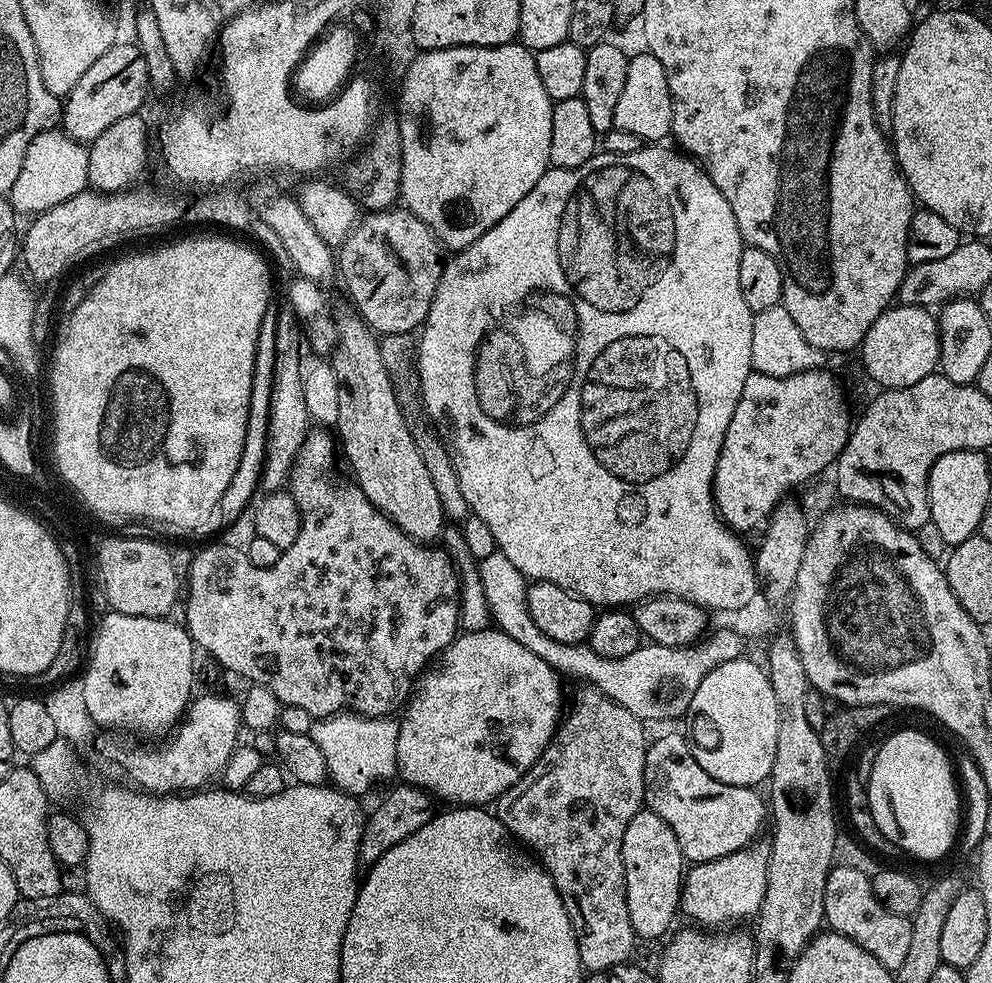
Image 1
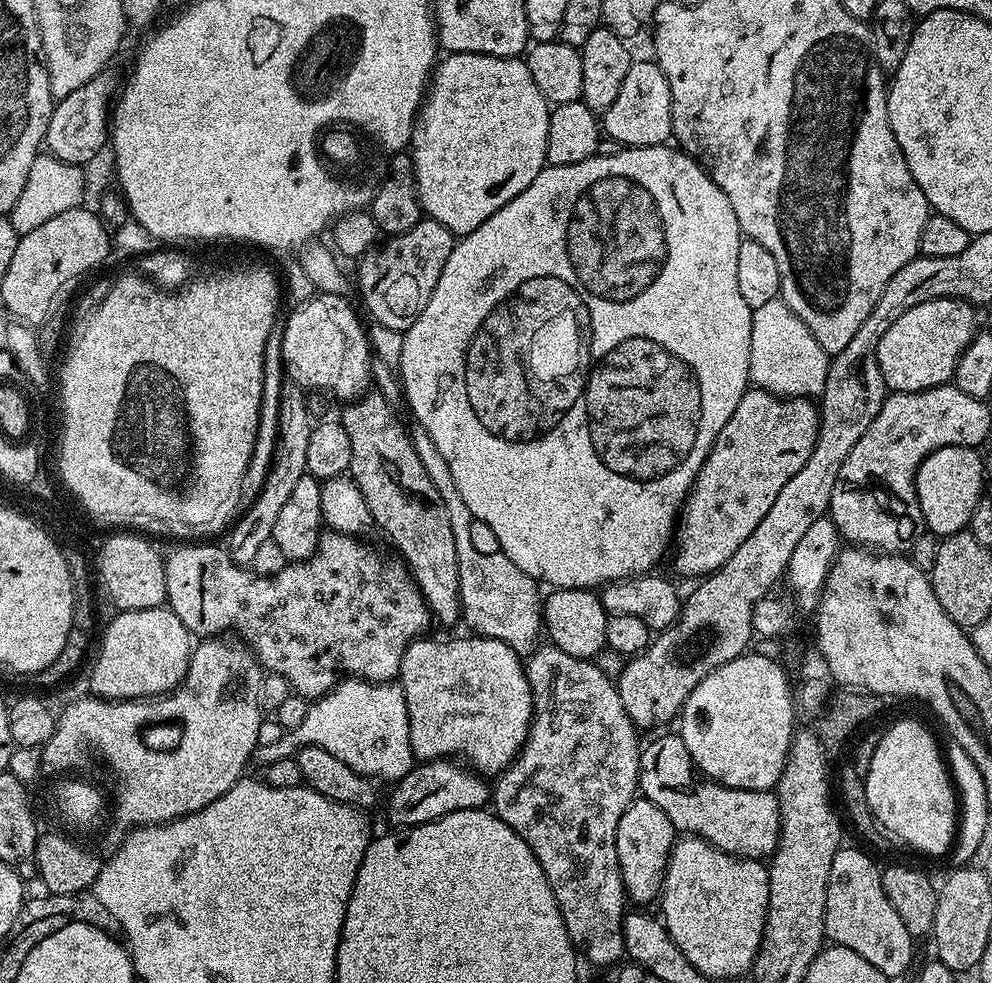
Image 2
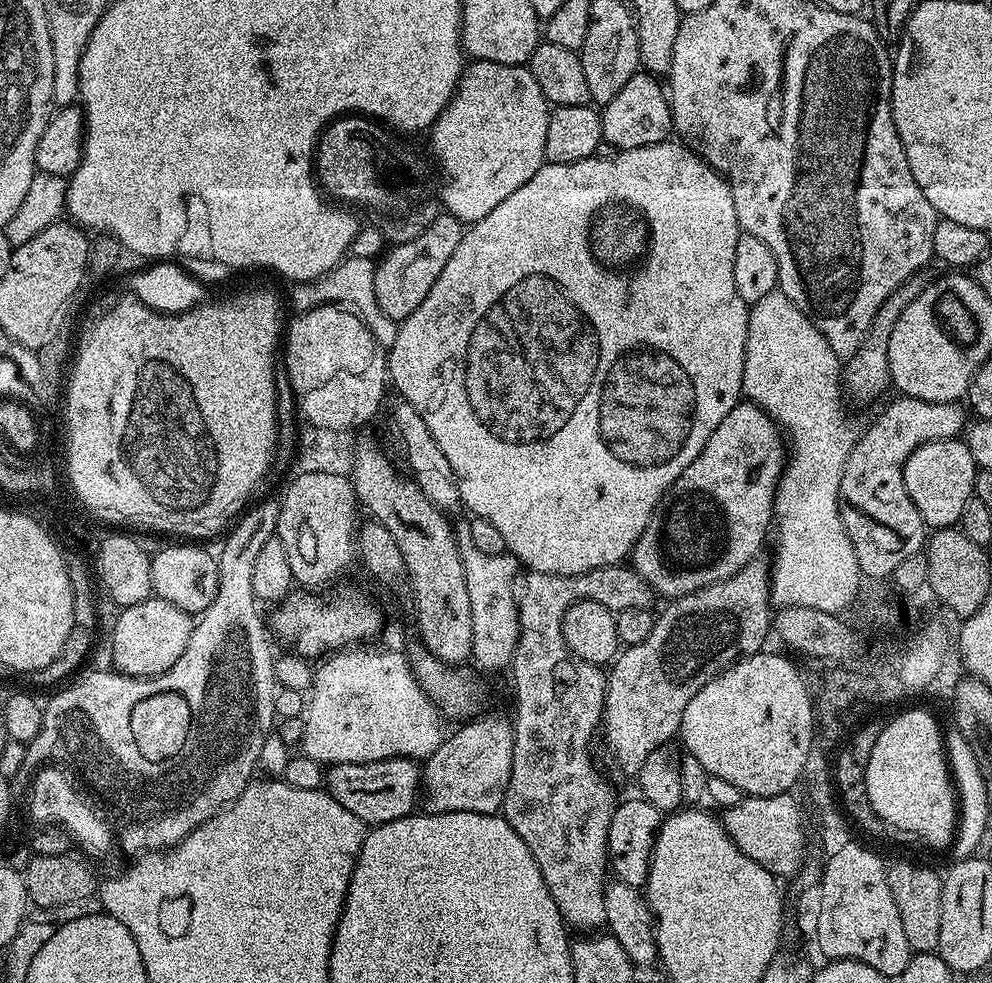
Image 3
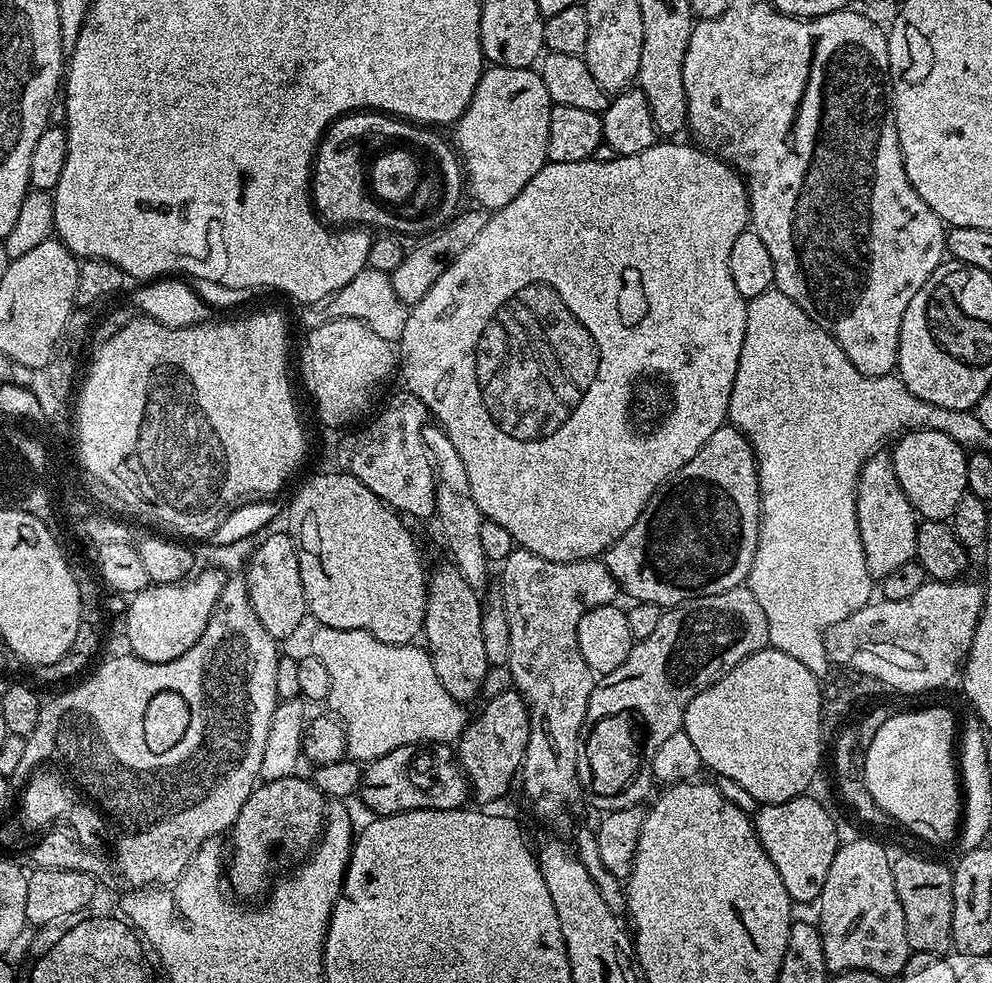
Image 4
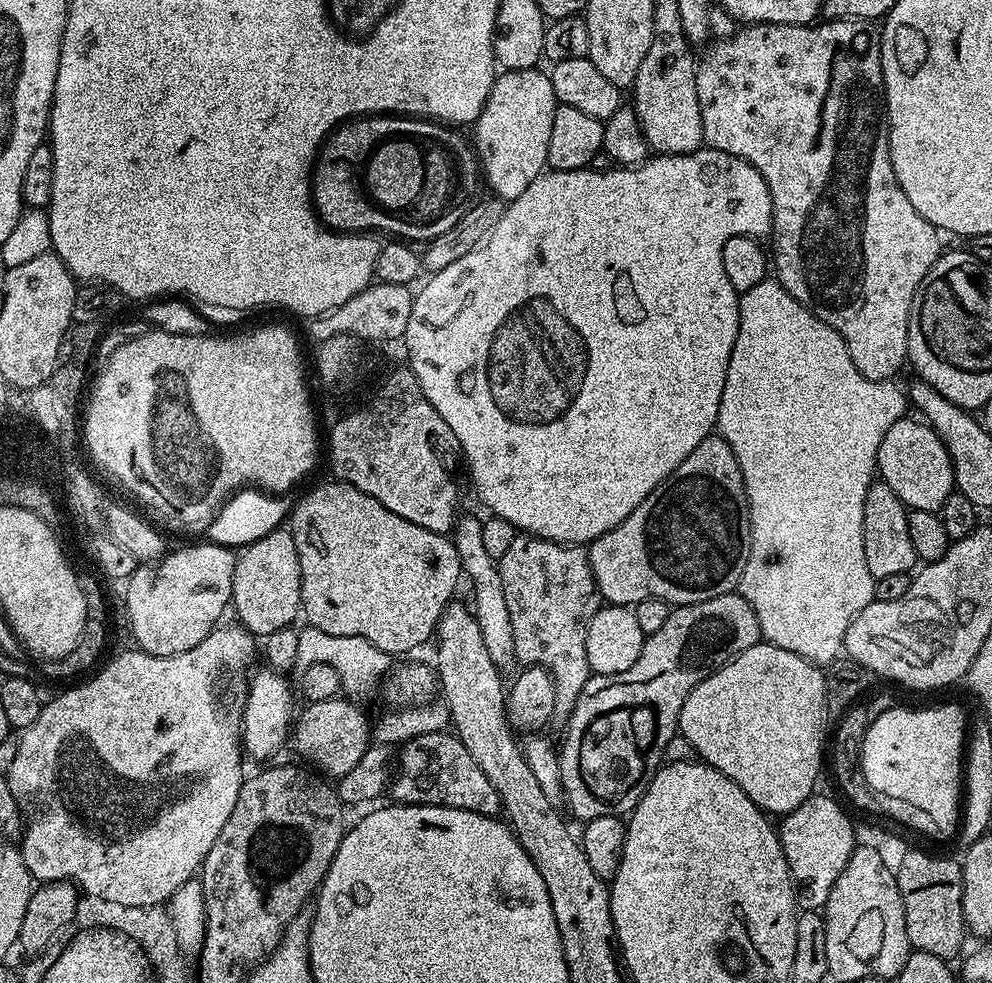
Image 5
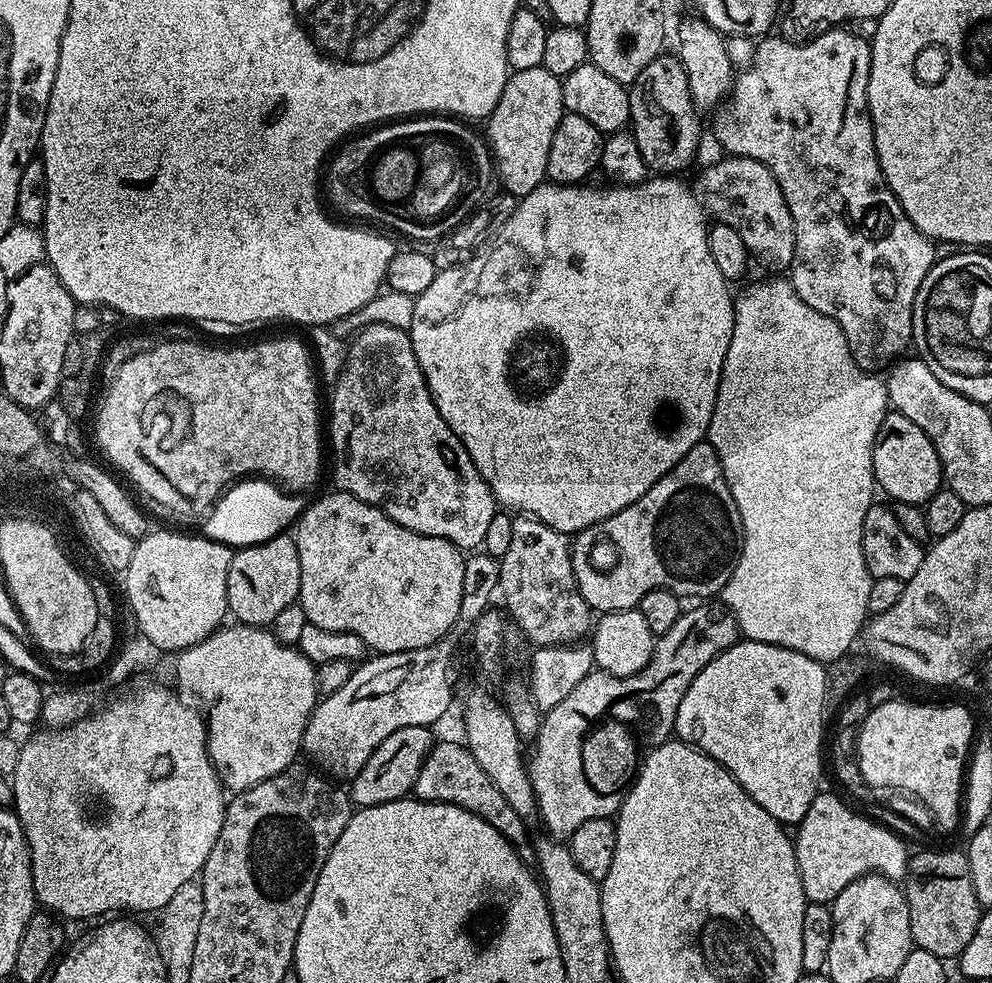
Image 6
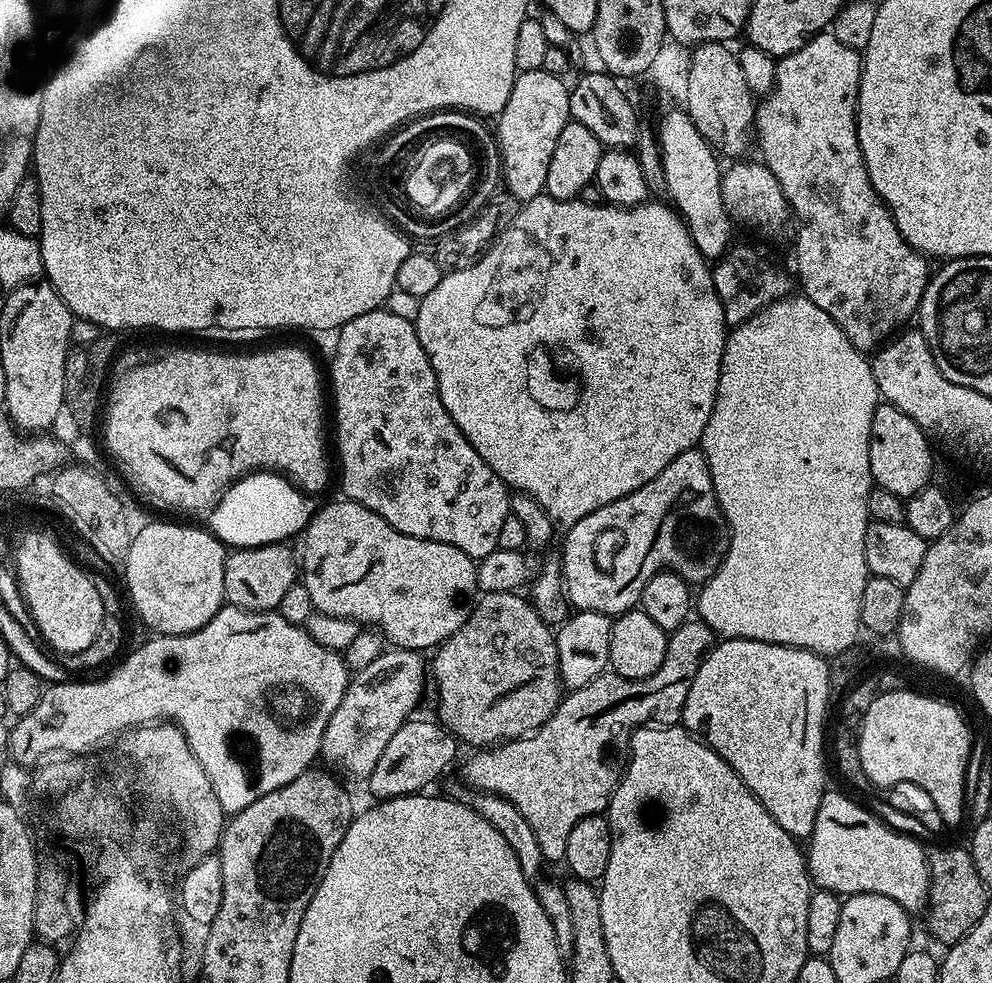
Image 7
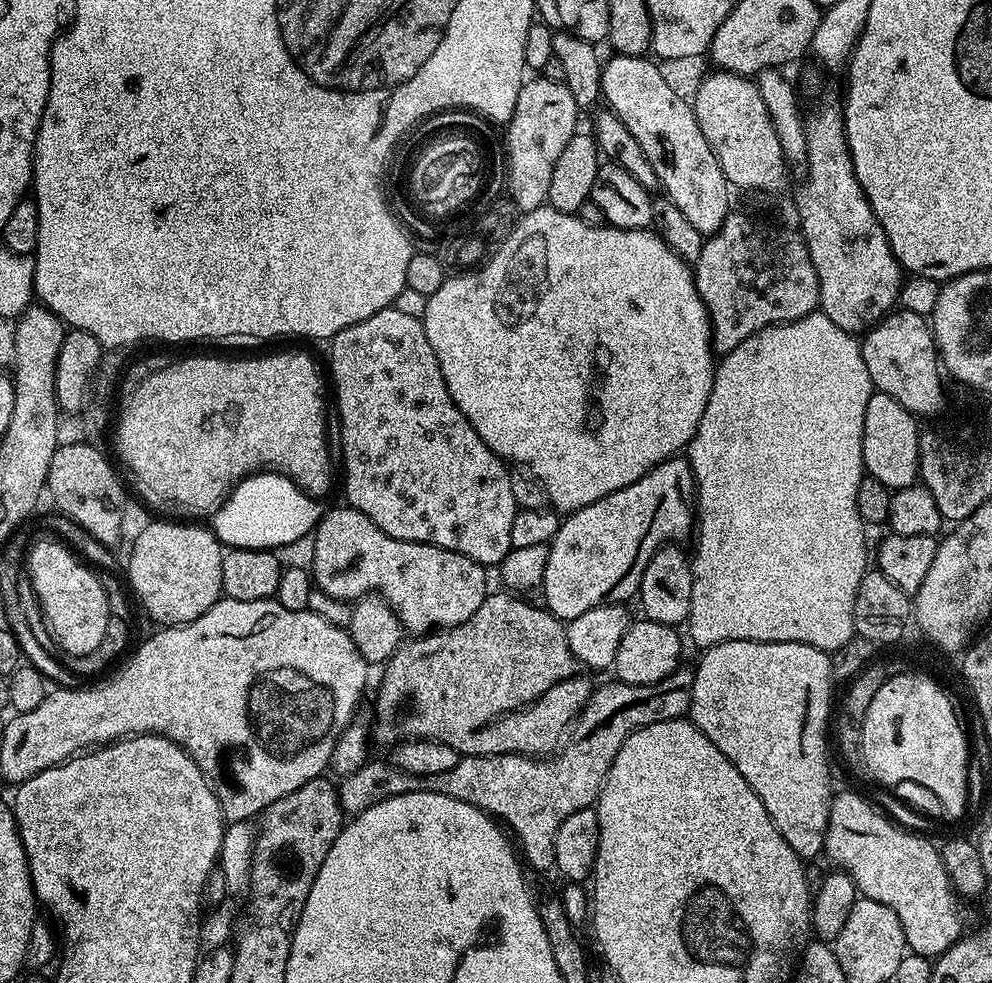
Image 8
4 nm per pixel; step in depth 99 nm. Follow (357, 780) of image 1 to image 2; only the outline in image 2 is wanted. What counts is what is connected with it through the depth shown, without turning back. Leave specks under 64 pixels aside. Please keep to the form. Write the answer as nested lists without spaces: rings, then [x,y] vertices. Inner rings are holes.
[[[345,678],[322,697],[313,699],[306,710],[306,718],[297,731],[300,742],[313,744],[322,750],[330,750],[334,758],[339,758],[363,776],[370,776],[377,781],[395,782],[403,778],[414,766],[412,747],[410,746],[410,722],[406,710],[406,698],[399,683],[369,684],[359,678]]]

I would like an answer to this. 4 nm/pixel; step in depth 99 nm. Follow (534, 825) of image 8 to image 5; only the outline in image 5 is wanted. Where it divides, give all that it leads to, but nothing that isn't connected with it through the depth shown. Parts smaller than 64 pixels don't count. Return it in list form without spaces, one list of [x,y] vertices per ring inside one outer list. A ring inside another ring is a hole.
[[[733,590],[697,604],[673,607],[662,630],[646,637],[642,654],[630,670],[613,676],[589,675],[574,710],[566,717],[564,741],[558,744],[567,811],[572,811],[580,822],[631,813],[665,759],[664,747],[672,735],[677,735],[680,711],[690,690],[727,660],[761,640],[758,616],[746,598]],[[603,716],[620,724],[632,723],[640,744],[612,744],[608,752],[617,760],[612,756],[600,760],[600,736],[608,732],[607,722],[600,720]]]

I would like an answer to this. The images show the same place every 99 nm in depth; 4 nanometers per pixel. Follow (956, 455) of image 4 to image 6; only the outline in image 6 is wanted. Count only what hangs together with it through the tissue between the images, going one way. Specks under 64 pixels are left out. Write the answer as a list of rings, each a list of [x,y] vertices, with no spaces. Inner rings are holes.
[[[889,411],[872,445],[872,475],[879,491],[893,496],[893,501],[924,506],[933,494],[941,491],[943,474],[930,438],[901,412]]]

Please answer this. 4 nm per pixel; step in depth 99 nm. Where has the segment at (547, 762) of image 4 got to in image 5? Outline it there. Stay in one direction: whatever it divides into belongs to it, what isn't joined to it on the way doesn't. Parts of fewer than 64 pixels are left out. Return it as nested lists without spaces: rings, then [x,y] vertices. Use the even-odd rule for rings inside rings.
[[[517,534],[498,565],[510,612],[516,659],[521,665],[545,668],[550,673],[554,682],[553,710],[557,717],[566,718],[574,710],[574,702],[578,702],[578,694],[582,694],[582,686],[586,686],[590,675],[583,642],[590,618],[594,618],[594,614],[602,607],[602,597],[596,589],[588,553],[574,544],[559,544],[553,540],[543,540],[540,536]]]

